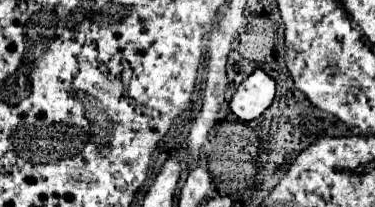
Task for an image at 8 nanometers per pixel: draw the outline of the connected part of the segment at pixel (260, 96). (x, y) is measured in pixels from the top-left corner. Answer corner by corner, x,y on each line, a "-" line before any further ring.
256,69
248,79
244,79
230,99
230,111
240,121
254,121
260,117
274,99
274,79
262,69

